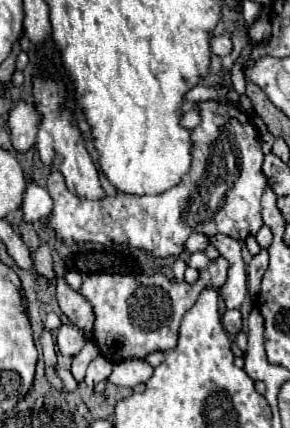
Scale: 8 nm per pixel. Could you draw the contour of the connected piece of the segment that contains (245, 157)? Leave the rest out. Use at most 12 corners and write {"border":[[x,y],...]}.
{"border":[[197,103],[191,169],[167,193],[75,197],[53,171],[49,227],[179,255],[191,233],[263,225],[259,133]]}

